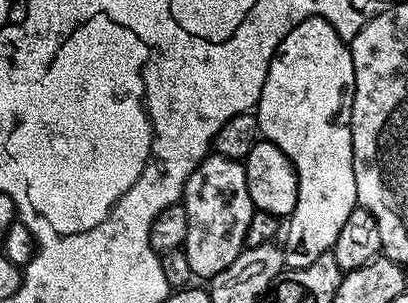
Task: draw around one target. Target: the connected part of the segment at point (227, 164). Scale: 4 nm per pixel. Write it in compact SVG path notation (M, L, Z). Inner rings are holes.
M208 154L193 169L183 186L181 200L185 217L189 217L188 232L181 250L189 257L192 276L209 281L217 273L229 269L233 261L245 250L245 229L255 212L249 197L249 185L245 185L245 169L238 159Z

